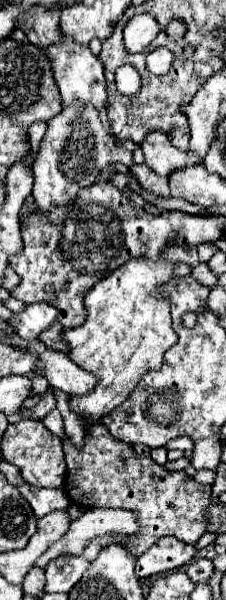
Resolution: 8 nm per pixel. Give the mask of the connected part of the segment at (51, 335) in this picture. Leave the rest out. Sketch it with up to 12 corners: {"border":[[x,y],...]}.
{"border":[[58,322],[38,336],[48,348],[66,352],[60,342],[62,326]]}

